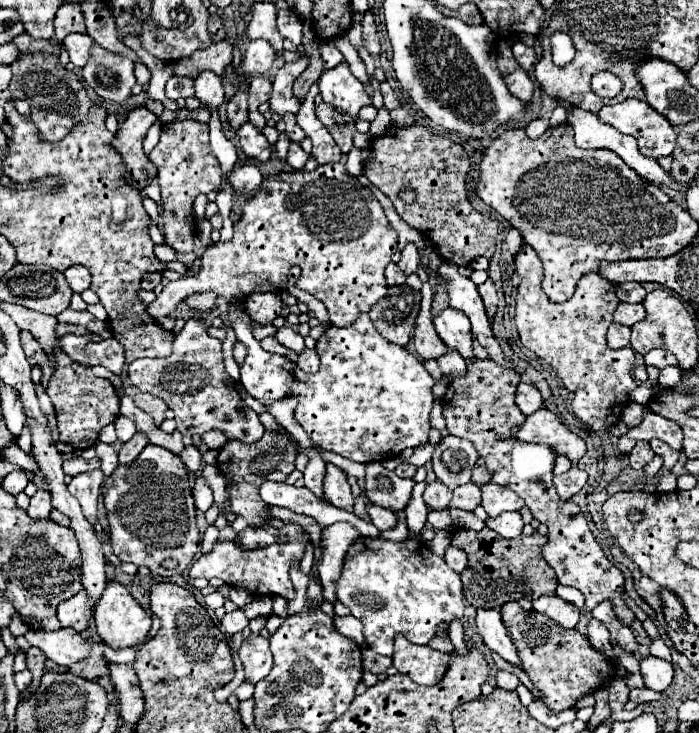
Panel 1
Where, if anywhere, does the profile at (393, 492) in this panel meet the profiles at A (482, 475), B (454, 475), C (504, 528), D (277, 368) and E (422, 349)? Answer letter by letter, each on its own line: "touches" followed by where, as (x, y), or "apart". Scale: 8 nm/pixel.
A: apart
B: apart
C: apart
D: touches (373, 461)
E: apart

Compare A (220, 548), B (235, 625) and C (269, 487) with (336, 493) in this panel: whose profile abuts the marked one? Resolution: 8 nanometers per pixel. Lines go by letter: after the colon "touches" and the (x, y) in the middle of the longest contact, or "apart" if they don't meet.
A: apart
B: apart
C: touches (338, 507)

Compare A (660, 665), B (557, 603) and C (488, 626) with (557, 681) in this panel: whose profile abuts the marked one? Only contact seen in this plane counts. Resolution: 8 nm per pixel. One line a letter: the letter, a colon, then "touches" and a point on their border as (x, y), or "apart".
A: apart
B: touches (553, 619)
C: touches (510, 637)

